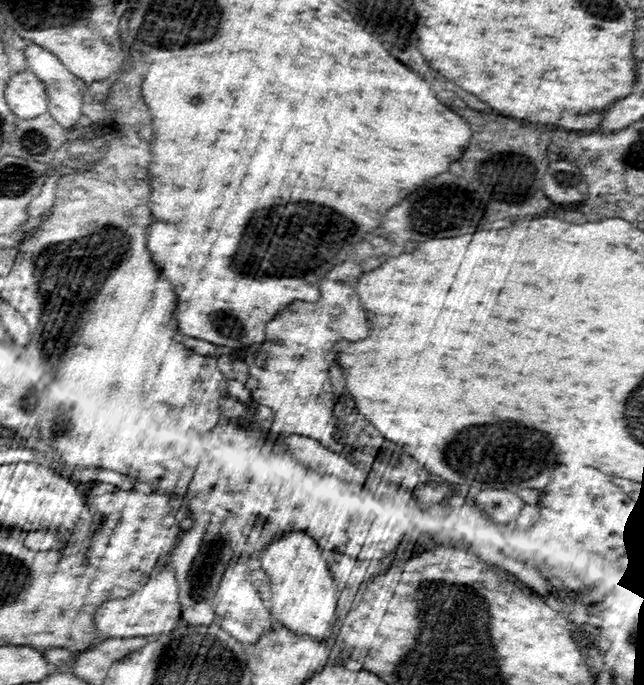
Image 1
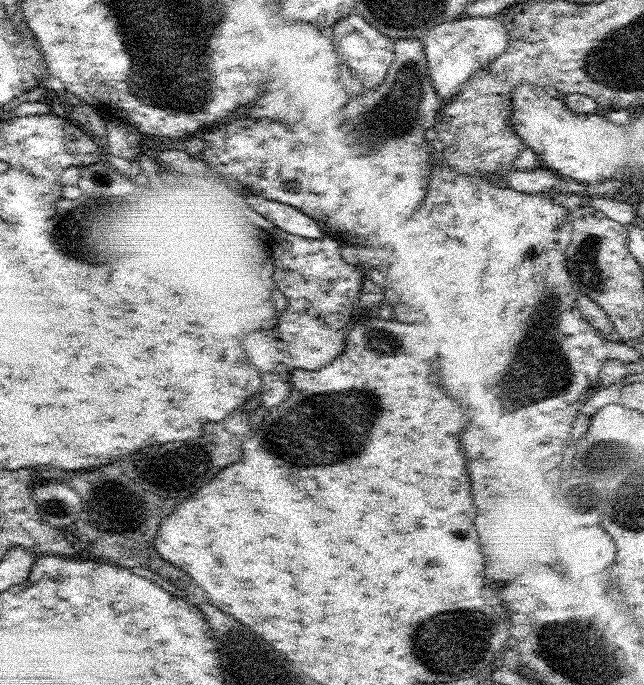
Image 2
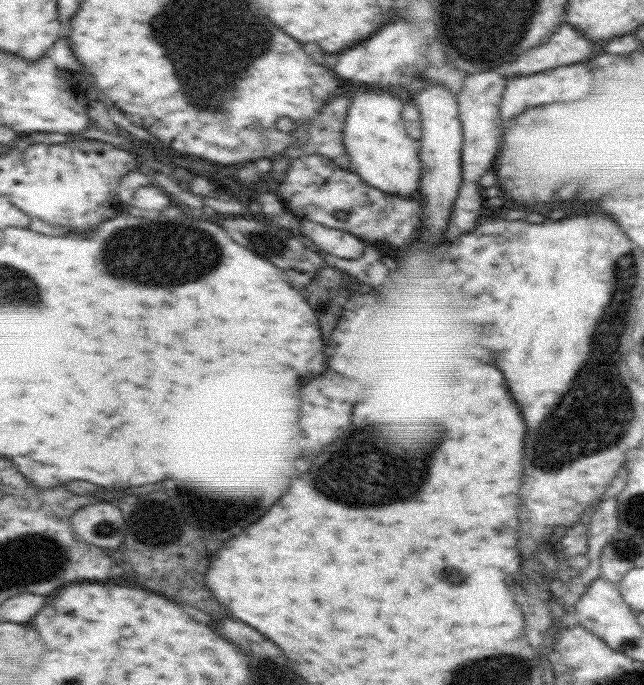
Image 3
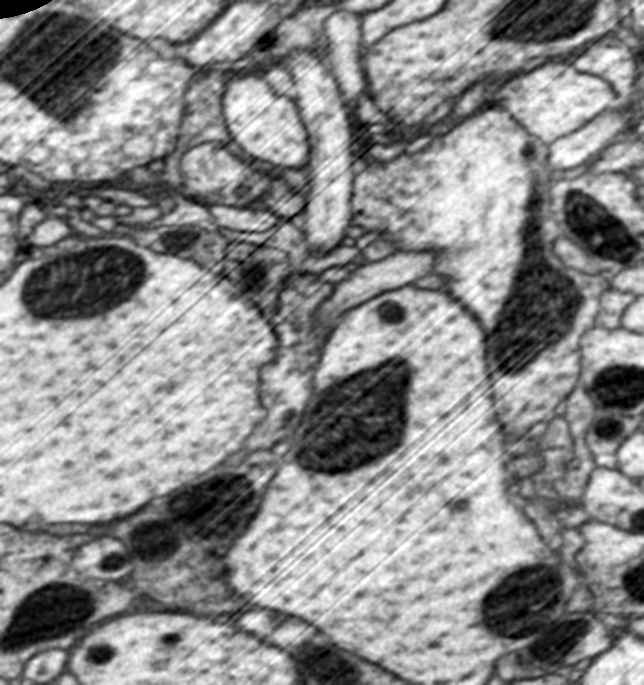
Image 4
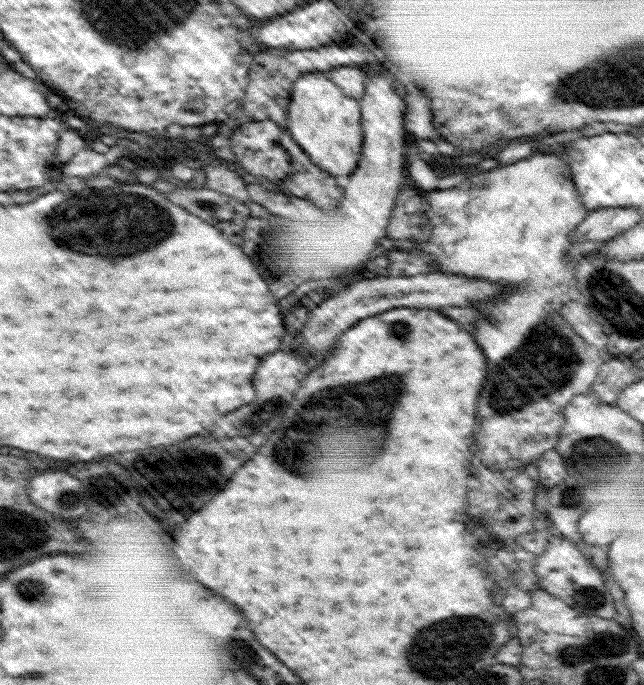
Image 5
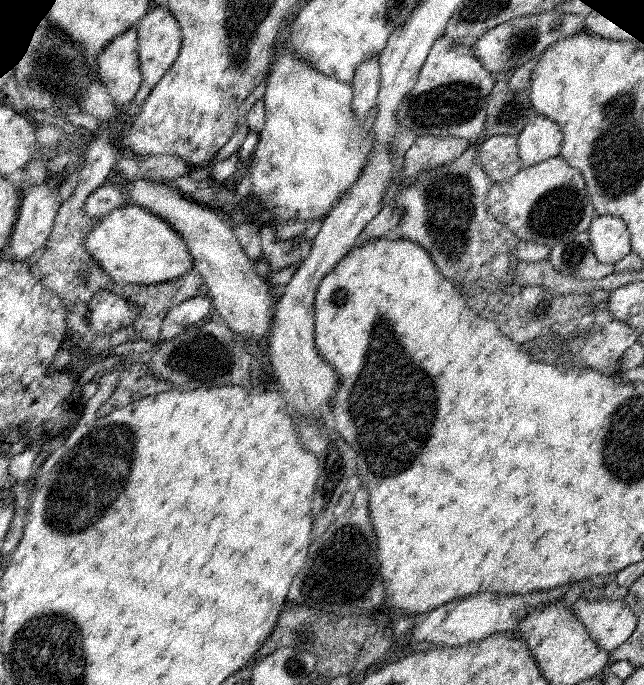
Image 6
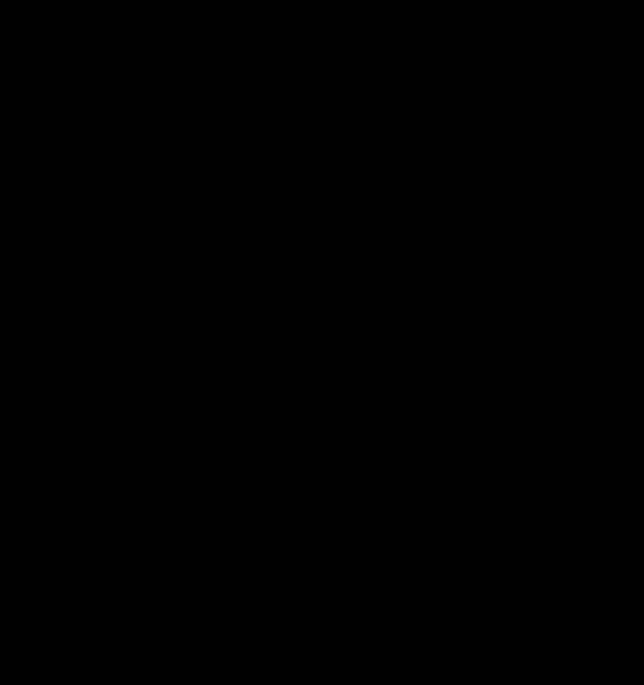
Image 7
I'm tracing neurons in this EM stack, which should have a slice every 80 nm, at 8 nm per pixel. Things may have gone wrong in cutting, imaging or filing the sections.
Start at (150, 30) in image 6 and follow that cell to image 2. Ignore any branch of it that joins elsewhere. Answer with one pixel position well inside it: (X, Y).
(456, 50)

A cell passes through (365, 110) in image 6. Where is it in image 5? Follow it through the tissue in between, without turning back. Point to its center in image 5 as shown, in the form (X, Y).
(605, 224)

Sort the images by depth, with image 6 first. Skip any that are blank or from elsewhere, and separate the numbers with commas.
6, 5, 4, 3, 1, 2

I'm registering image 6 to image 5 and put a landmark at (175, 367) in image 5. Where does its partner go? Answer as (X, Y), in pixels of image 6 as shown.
(243, 507)

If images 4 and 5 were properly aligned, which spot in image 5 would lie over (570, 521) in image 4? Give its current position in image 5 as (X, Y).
(517, 578)

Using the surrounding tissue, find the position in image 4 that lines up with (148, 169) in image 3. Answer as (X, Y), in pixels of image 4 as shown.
(44, 206)

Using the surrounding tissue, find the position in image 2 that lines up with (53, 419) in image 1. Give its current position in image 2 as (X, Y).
(568, 227)

